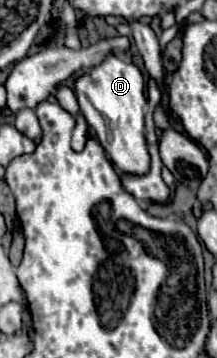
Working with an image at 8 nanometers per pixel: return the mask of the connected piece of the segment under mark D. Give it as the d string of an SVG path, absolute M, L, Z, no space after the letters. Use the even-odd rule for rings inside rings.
M108 54L92 70L76 78L74 86L80 112L98 136L98 142L108 152L110 160L120 172L146 174L150 168L150 154L144 136L144 78L142 72L120 54Z

